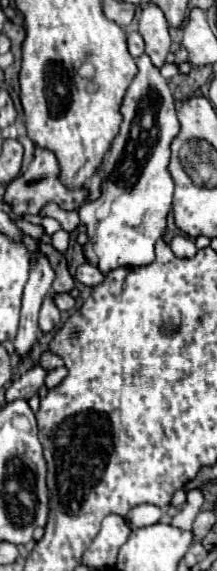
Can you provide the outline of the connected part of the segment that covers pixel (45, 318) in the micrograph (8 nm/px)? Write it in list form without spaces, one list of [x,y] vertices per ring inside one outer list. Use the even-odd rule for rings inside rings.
[[[48,293],[48,295],[46,295],[46,301],[42,303],[42,309],[40,309],[40,331],[42,331],[42,333],[48,333],[48,331],[52,331],[58,323],[60,323],[60,311],[56,309],[56,305],[54,305],[54,301],[52,301],[52,295]]]

